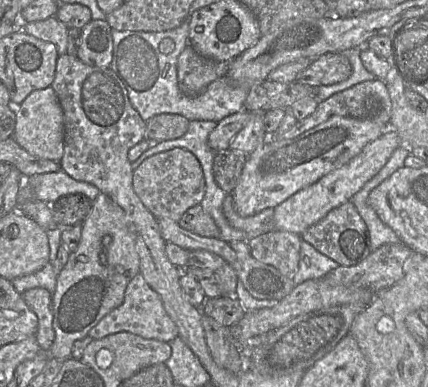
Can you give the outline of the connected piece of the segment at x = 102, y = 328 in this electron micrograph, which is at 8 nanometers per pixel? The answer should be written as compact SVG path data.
M141 273L128 283L123 303L105 315L88 335L95 340L118 332L130 332L162 342L169 342L178 336L178 328L165 311L160 296L147 284Z

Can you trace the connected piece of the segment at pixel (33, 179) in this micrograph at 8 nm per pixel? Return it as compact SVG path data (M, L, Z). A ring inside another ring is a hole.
M62 169L57 172L25 177L25 181L31 184L33 198L50 205L70 194L83 194L93 202L101 193L96 186L75 180Z

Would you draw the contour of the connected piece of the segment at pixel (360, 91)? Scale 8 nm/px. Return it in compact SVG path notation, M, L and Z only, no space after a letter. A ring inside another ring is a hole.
M376 78L371 81L364 81L344 91L335 93L324 101L318 102L317 108L312 115L302 120L298 120L292 128L287 130L287 132L280 134L275 132L272 133L271 136L264 134L264 143L268 143L274 140L294 138L303 132L325 122L327 119L334 115L370 120L380 125L389 127L391 110L392 104L384 80Z

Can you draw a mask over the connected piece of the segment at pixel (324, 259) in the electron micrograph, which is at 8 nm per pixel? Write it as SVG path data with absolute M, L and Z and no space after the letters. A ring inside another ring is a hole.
M301 239L298 271L293 282L297 286L309 279L322 279L327 273L338 267L337 262Z

